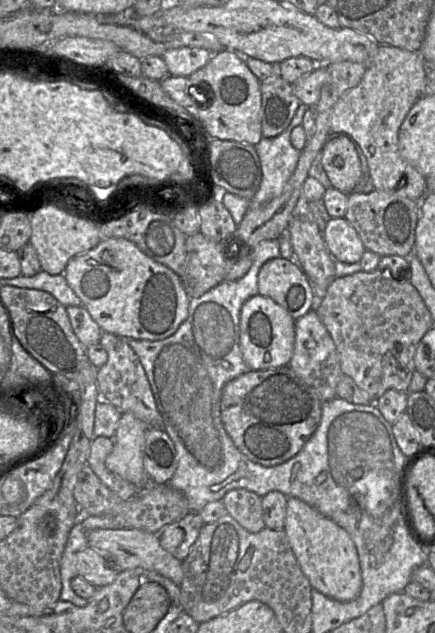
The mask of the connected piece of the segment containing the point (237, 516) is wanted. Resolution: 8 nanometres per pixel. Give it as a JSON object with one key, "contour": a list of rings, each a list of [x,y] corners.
{"contour":[[[243,488],[227,492],[223,503],[228,514],[243,528],[258,533],[265,528],[262,509],[262,497]]]}

